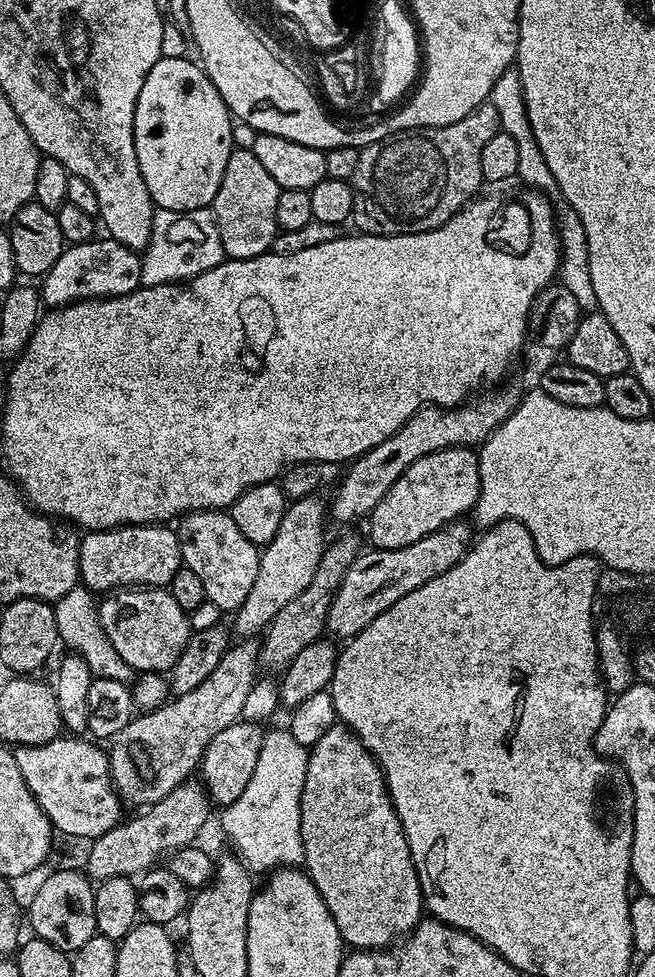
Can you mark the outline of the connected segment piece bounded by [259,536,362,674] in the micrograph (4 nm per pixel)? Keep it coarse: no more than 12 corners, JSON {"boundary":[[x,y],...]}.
{"boundary":[[356,536],[325,547],[298,598],[262,633],[259,667],[283,673],[325,635],[330,602],[360,555]]}

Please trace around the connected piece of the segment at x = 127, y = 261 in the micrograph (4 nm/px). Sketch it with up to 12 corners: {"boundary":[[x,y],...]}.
{"boundary":[[111,238],[65,247],[39,285],[49,309],[141,287],[141,253]]}

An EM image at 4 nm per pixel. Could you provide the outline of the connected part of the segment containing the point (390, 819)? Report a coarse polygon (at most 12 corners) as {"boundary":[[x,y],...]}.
{"boundary":[[326,730],[303,867],[345,945],[389,947],[424,895],[384,771]]}

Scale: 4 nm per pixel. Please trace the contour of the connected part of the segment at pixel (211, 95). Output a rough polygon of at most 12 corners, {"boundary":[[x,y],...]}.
{"boundary":[[165,55],[134,110],[156,208],[211,205],[232,113],[199,63]]}

